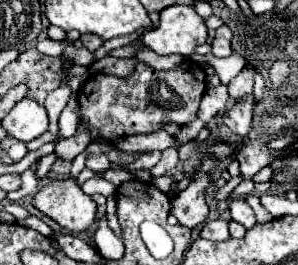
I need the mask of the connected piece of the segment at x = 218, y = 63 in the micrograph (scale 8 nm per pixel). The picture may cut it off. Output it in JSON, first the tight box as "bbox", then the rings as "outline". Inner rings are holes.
{"bbox":[190,53,245,85],"outline":[[[211,53],[207,55],[192,54],[190,59],[196,63],[208,62],[212,65],[216,71],[216,75],[219,77],[221,84],[228,85],[230,79],[234,78],[240,70],[244,68],[245,59],[237,54],[231,54],[225,58],[218,58]]]}

